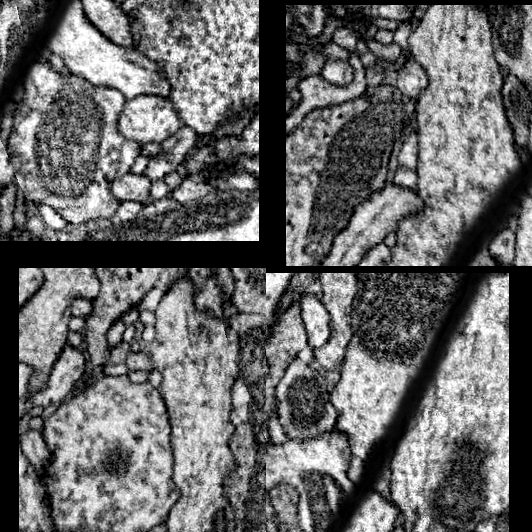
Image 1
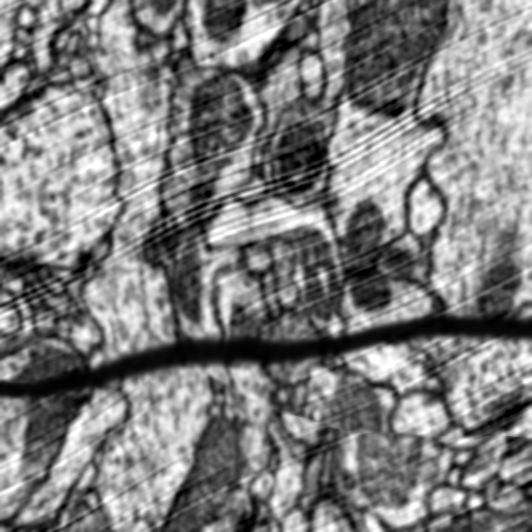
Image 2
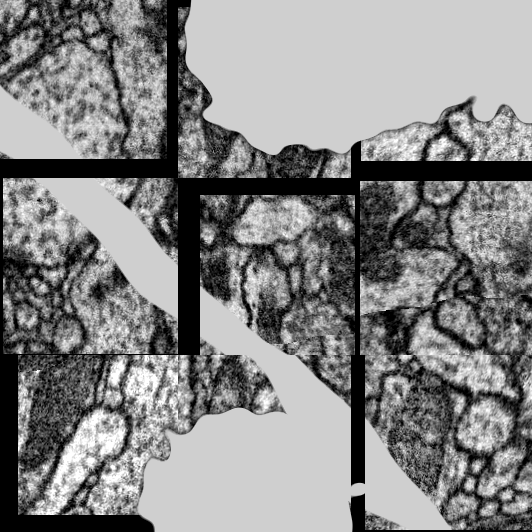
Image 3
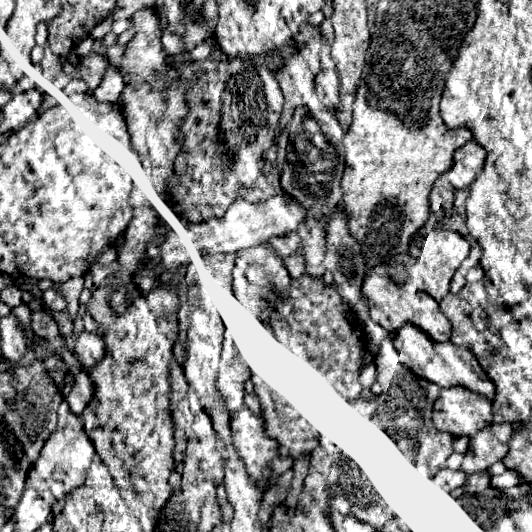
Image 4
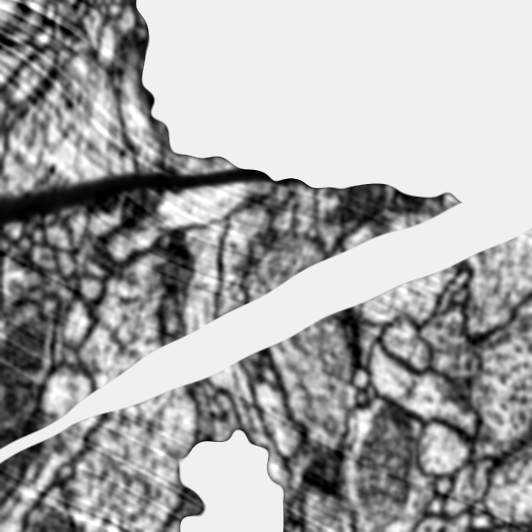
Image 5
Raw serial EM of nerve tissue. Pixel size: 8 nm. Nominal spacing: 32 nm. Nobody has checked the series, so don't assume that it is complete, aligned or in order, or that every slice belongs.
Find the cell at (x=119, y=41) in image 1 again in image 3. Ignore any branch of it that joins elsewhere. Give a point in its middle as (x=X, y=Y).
(x=454, y=314)

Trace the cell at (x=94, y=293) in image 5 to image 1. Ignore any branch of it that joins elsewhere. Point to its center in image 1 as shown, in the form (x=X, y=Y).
(x=411, y=79)

